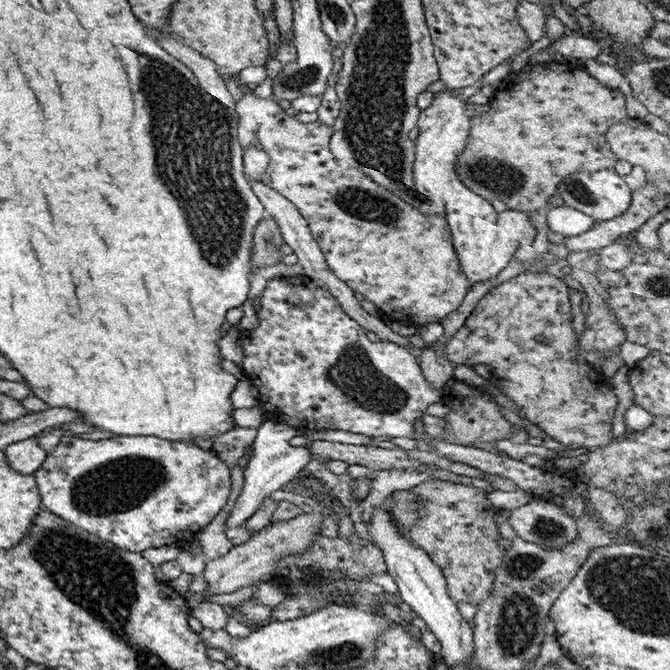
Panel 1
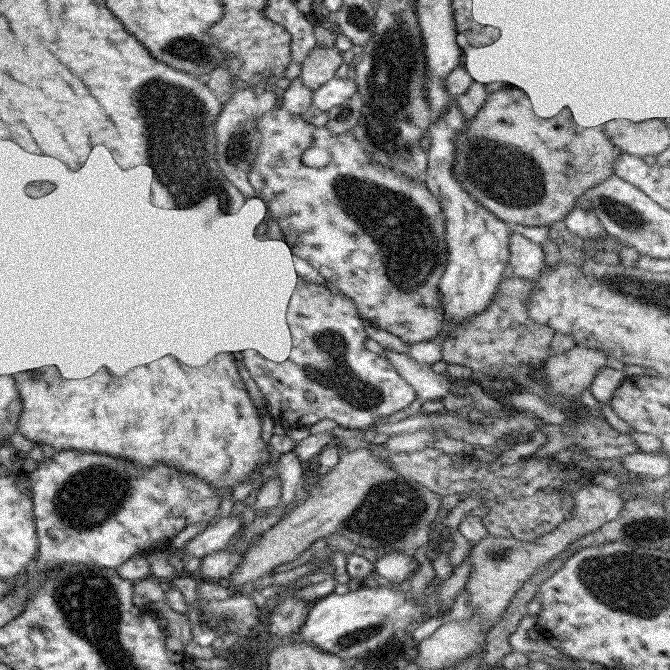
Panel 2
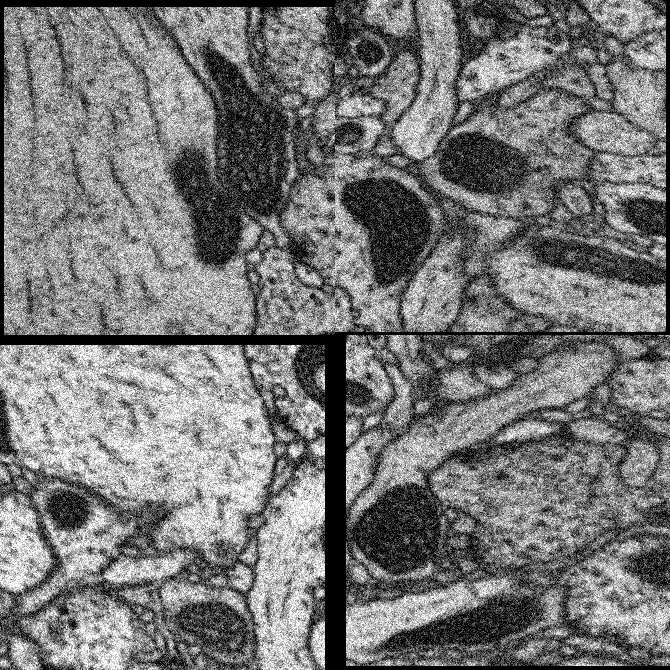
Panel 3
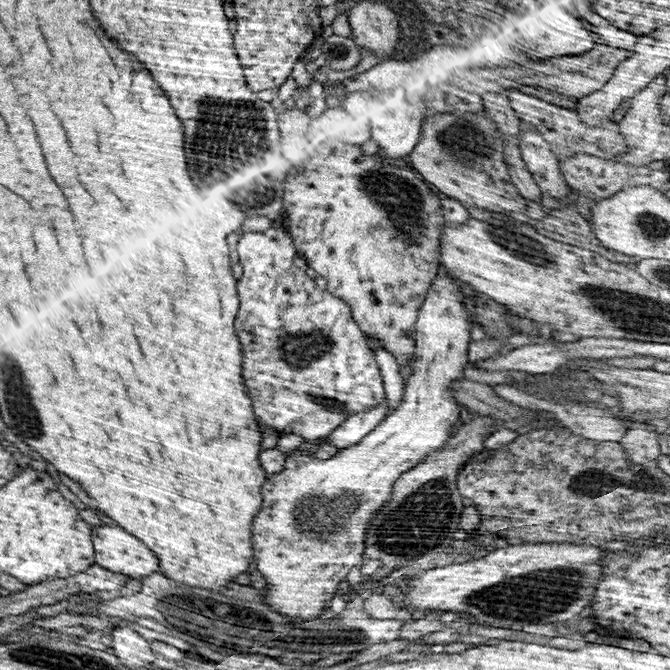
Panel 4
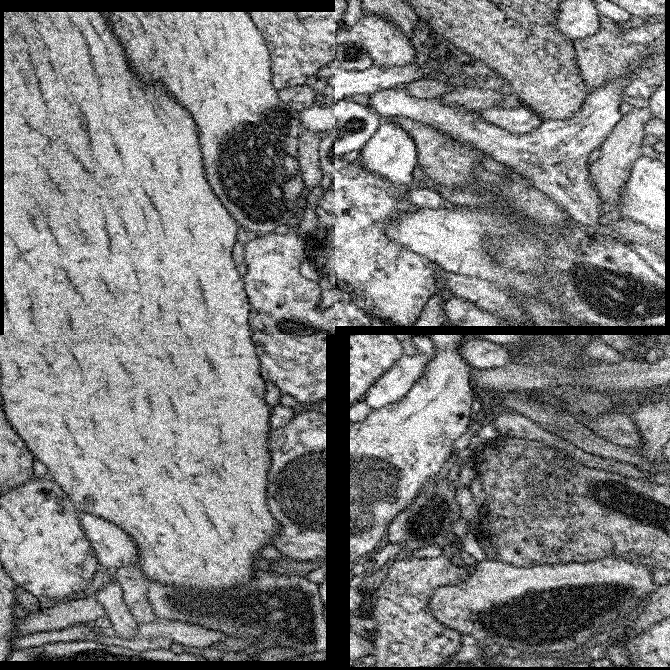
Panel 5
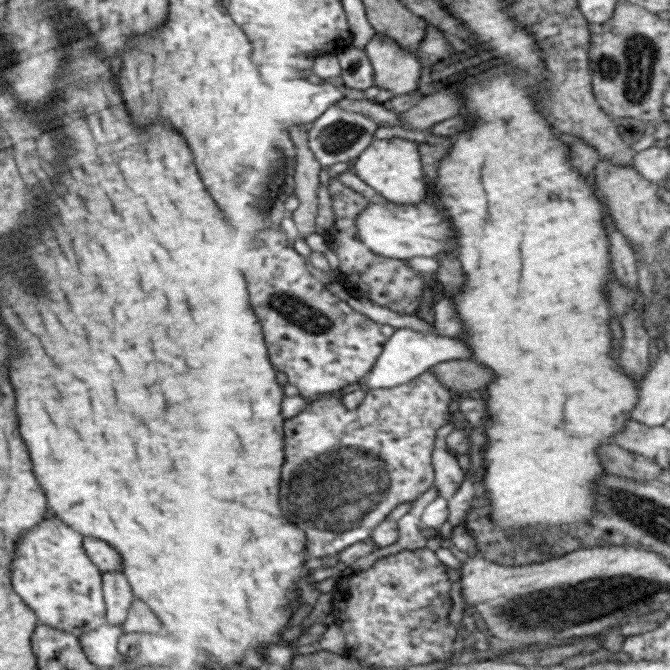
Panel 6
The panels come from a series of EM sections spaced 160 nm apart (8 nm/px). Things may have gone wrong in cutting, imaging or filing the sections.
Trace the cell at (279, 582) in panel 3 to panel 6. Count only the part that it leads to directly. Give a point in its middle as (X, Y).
(344, 471)

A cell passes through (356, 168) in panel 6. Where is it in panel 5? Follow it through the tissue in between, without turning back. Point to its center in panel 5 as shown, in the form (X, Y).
(391, 153)

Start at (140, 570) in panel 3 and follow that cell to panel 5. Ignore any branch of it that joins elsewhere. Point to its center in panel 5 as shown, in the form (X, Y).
(113, 548)

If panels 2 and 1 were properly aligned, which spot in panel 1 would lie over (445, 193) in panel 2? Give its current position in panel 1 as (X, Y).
(427, 183)

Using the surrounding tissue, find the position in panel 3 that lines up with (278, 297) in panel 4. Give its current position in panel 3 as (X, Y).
(292, 301)

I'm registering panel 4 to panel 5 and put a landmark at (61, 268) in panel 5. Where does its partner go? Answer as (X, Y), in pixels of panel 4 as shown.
(35, 249)

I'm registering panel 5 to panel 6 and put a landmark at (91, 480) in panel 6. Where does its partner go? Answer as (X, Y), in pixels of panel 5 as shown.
(82, 462)

